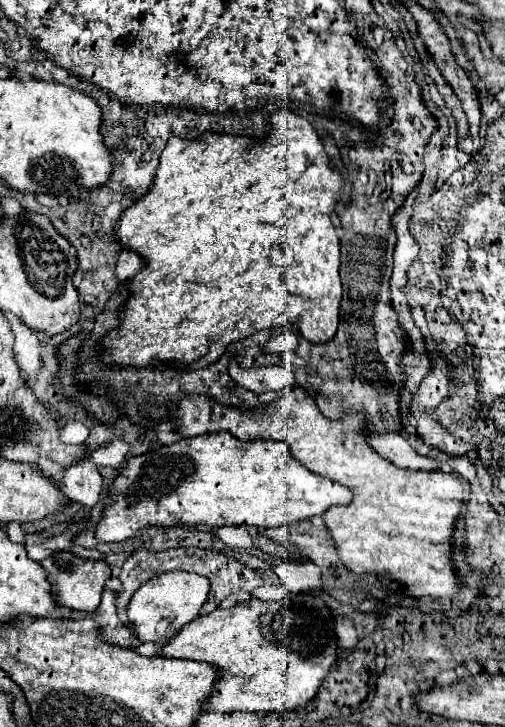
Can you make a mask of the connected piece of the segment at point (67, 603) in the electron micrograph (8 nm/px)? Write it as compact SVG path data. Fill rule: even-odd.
M58 551L48 559L44 559L42 567L48 573L48 581L54 587L56 599L60 601L58 605L68 607L72 611L86 611L86 613L92 613L100 605L100 595L106 583L106 567L108 567L102 559L98 561L82 559L82 557L74 557L68 551Z

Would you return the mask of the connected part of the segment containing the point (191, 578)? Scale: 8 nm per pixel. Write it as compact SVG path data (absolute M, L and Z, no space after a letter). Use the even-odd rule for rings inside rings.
M168 571L152 577L144 585L140 585L128 605L128 619L136 627L136 637L140 641L154 641L158 647L164 645L172 635L178 633L182 625L196 619L200 607L206 603L210 593L210 581L202 575L188 571Z

